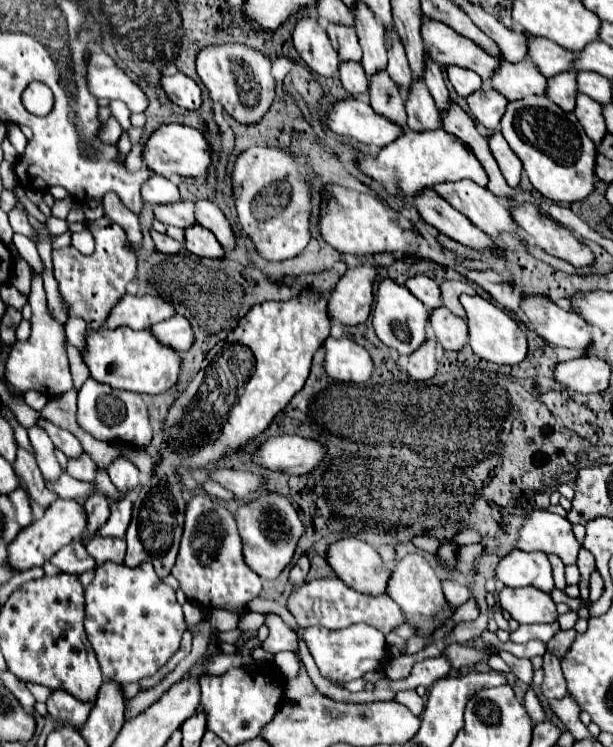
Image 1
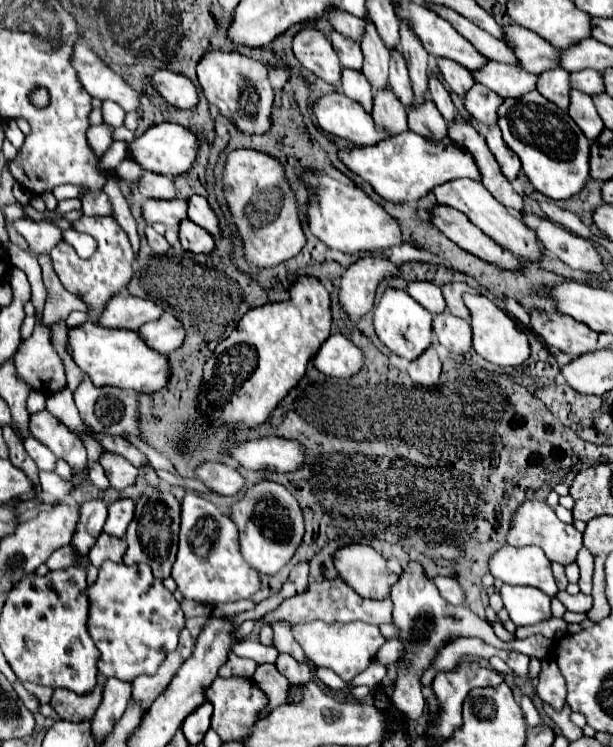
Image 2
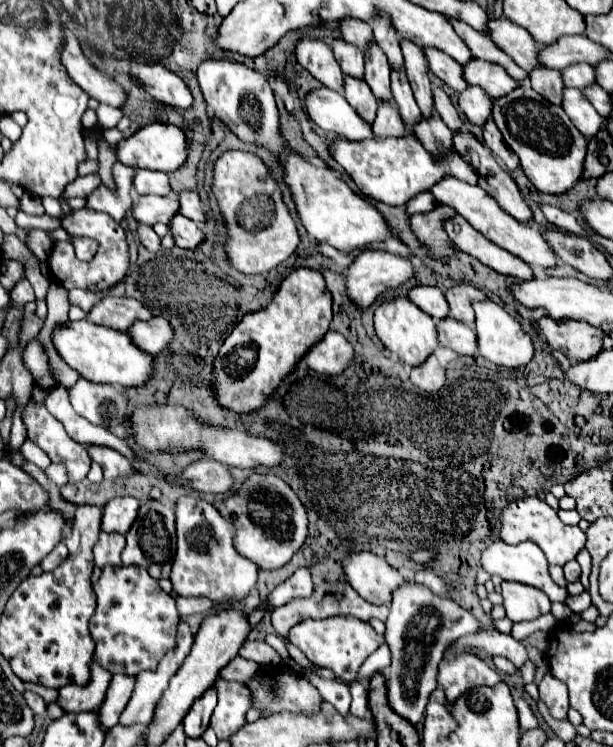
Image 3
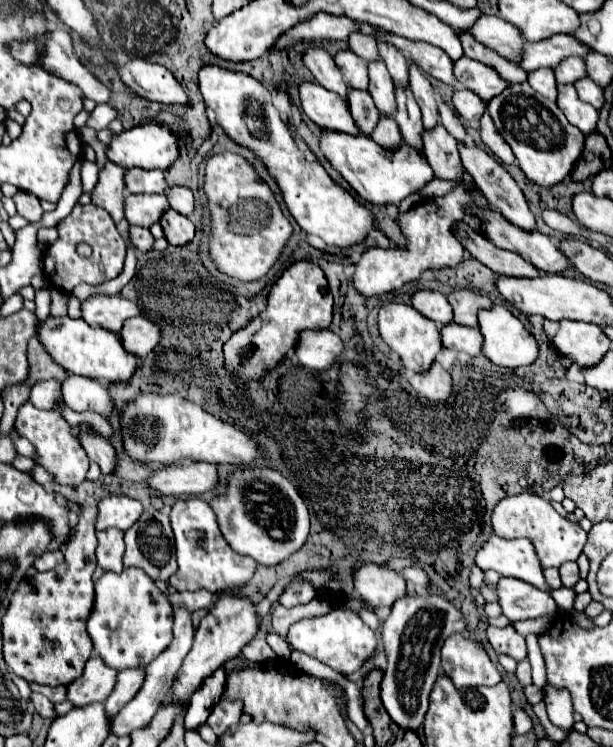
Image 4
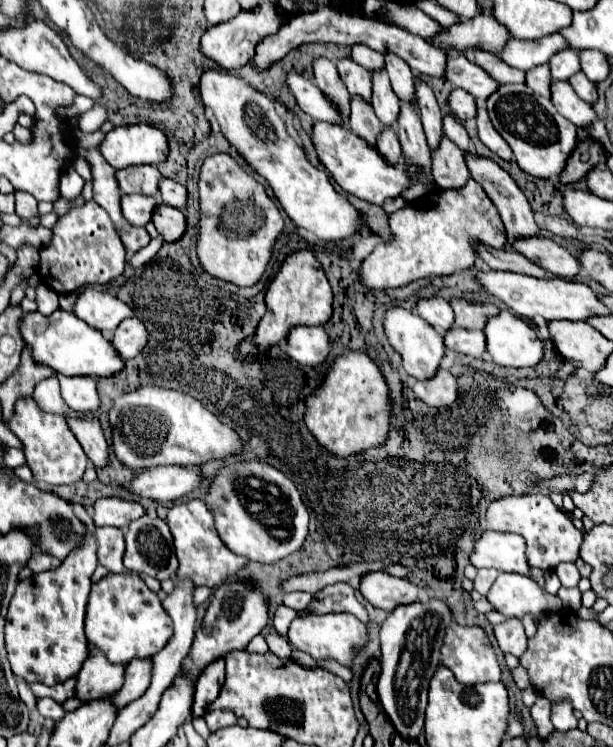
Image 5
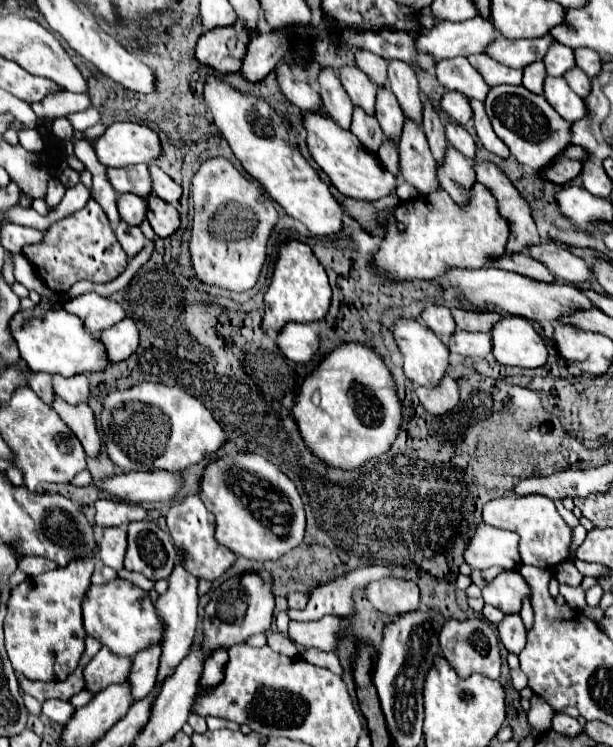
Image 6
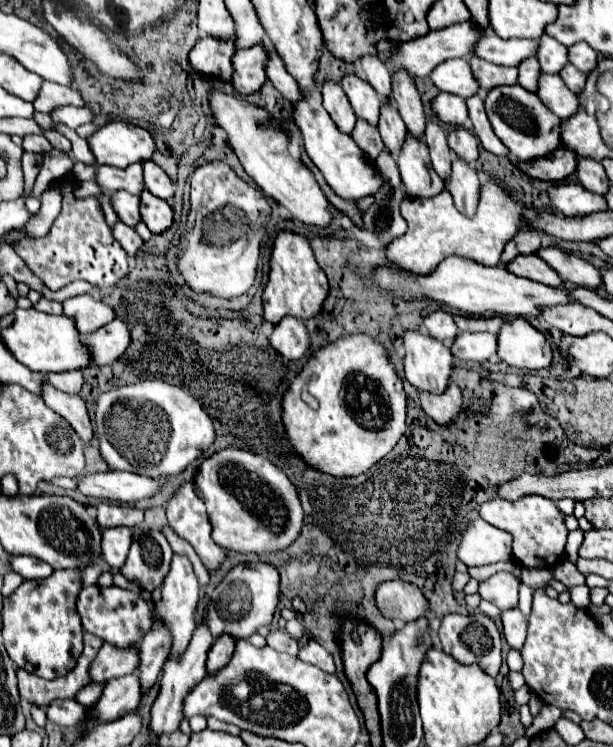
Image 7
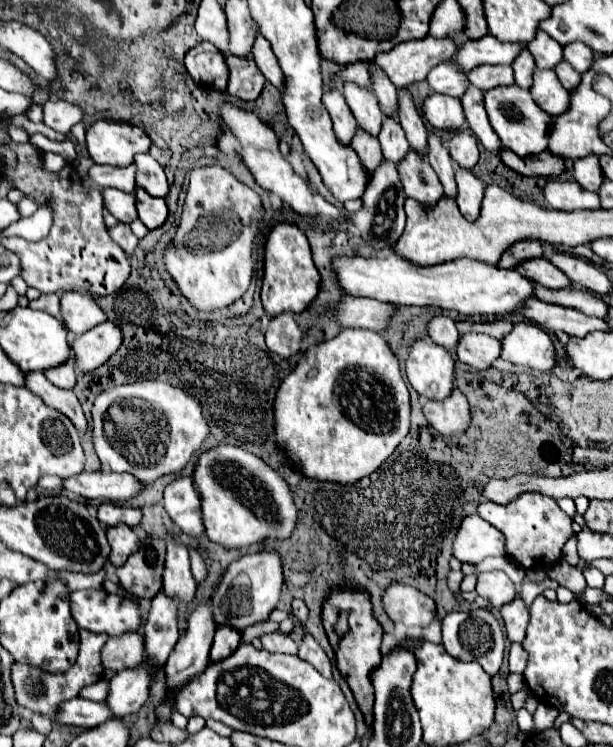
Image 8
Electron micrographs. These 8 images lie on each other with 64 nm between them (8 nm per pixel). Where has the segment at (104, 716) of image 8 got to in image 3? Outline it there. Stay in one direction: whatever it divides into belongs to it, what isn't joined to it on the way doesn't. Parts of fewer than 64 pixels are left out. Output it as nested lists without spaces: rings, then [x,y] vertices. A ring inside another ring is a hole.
[[[26,690],[22,696],[24,696],[26,704],[30,706],[30,710],[32,710],[34,714],[38,714],[38,716],[44,716],[44,714],[46,714],[46,704],[44,704],[44,700],[42,700],[40,696],[36,696],[34,692],[28,692],[28,690]]]

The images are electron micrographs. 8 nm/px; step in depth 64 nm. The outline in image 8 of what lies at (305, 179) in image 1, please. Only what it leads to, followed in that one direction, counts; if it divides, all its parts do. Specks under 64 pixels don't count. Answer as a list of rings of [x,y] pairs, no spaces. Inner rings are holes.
[[[212,164],[190,172],[180,226],[176,230],[172,246],[164,254],[164,262],[166,262],[166,270],[178,284],[180,294],[188,298],[198,310],[214,310],[214,308],[230,306],[232,302],[242,298],[242,294],[248,290],[254,272],[252,250],[258,234],[258,222],[262,218],[264,218],[264,206],[260,196],[252,188],[242,184],[226,168]]]

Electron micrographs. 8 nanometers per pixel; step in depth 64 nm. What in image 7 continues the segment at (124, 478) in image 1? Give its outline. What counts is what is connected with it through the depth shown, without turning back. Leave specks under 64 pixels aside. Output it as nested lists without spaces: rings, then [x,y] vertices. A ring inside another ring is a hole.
[[[48,382],[44,384],[44,402],[48,408],[52,408],[56,414],[60,414],[68,424],[76,430],[76,434],[82,438],[82,442],[88,446],[94,438],[90,414],[86,410],[86,404],[80,396],[68,396],[56,388],[52,388]]]

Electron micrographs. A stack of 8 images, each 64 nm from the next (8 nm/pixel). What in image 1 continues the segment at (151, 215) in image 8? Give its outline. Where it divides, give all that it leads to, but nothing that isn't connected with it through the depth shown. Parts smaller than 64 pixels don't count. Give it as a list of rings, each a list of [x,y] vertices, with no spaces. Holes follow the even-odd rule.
[[[202,226],[196,228],[188,228],[186,230],[186,242],[184,248],[200,258],[210,258],[210,260],[220,260],[224,258],[224,248],[220,246],[220,242],[216,240],[216,236],[212,236],[212,232],[208,232]]]

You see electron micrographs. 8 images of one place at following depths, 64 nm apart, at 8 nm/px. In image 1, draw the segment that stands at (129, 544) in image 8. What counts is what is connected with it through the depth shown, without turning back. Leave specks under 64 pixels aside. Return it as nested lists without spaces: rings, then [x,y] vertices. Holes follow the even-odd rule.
[[[96,536],[90,542],[86,542],[86,550],[96,558],[98,564],[104,564],[104,562],[120,564],[126,554],[126,540]]]

